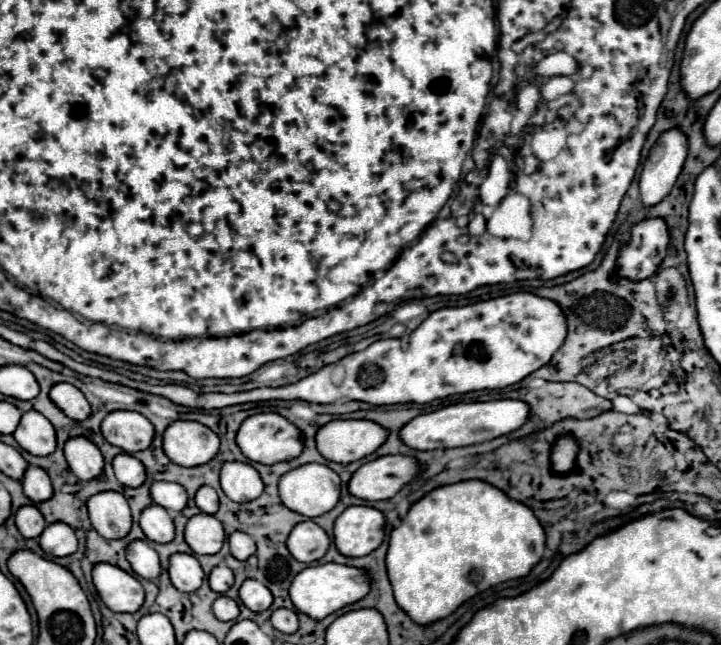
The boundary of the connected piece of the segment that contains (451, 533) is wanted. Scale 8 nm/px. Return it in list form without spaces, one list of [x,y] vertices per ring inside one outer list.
[[[468,479],[436,487],[408,509],[406,517],[390,533],[386,569],[398,605],[416,623],[426,625],[450,615],[478,591],[528,575],[528,571],[542,559],[544,549],[544,529],[524,503],[508,497],[486,481]]]

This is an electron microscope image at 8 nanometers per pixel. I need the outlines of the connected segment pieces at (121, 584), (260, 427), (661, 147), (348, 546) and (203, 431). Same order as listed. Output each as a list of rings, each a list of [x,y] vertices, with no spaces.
[[[96,563],[92,569],[96,591],[104,605],[116,613],[134,613],[144,603],[140,581],[110,563]]]
[[[258,413],[258,415],[244,419],[244,423],[240,425],[240,429],[236,433],[236,443],[250,461],[264,463],[264,465],[288,461],[302,453],[302,433],[288,419],[284,419],[278,413]]]
[[[668,129],[658,137],[640,175],[640,195],[644,205],[656,205],[670,193],[686,161],[686,137],[678,129]]]
[[[348,507],[334,523],[334,545],[344,557],[364,557],[384,539],[384,515],[372,507]]]
[[[174,421],[164,431],[164,453],[170,461],[182,467],[208,463],[220,447],[218,435],[196,421]]]

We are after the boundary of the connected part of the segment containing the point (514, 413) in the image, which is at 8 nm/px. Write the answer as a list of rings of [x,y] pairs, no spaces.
[[[500,399],[486,403],[454,403],[432,413],[422,413],[402,427],[402,443],[416,451],[428,451],[438,447],[464,447],[476,445],[518,429],[528,417],[528,405],[516,399]]]

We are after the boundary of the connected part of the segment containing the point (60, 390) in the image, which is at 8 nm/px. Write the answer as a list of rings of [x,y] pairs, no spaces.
[[[70,383],[52,385],[50,399],[54,401],[54,405],[58,405],[58,409],[62,409],[74,421],[84,421],[90,415],[90,403],[82,395],[82,391]]]

